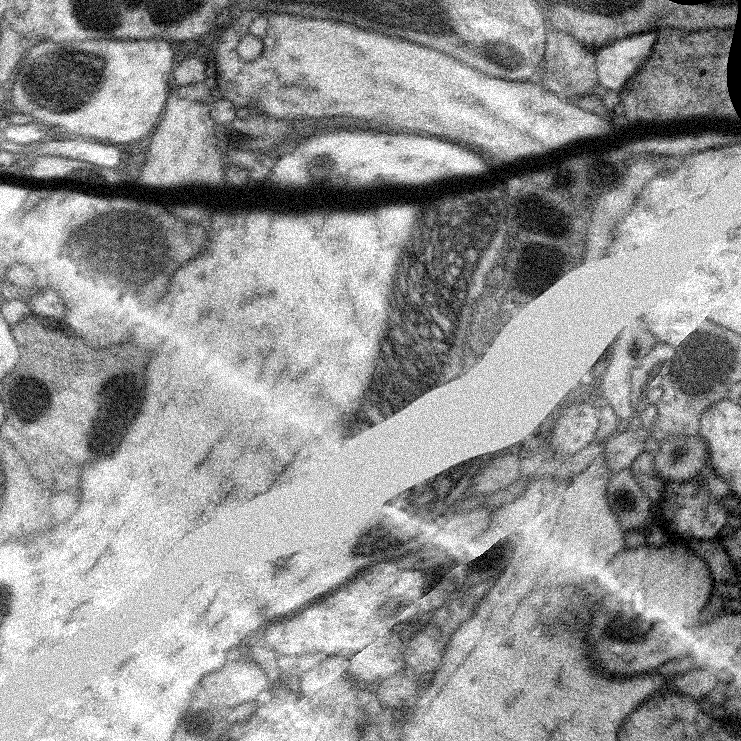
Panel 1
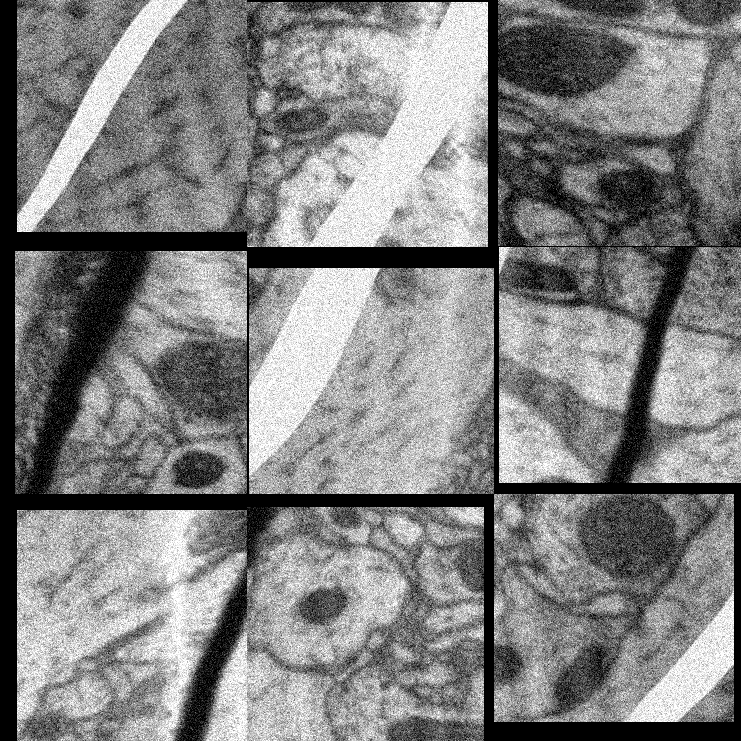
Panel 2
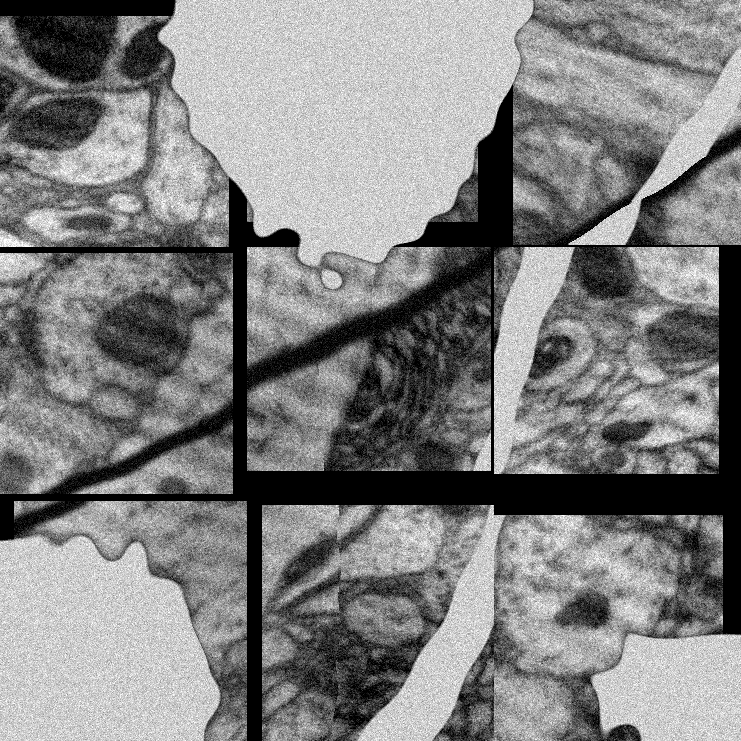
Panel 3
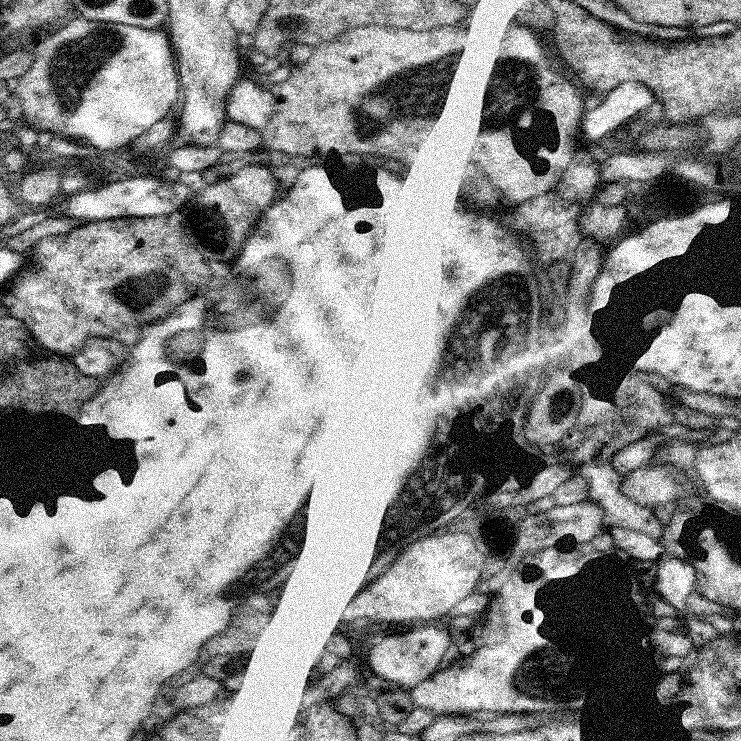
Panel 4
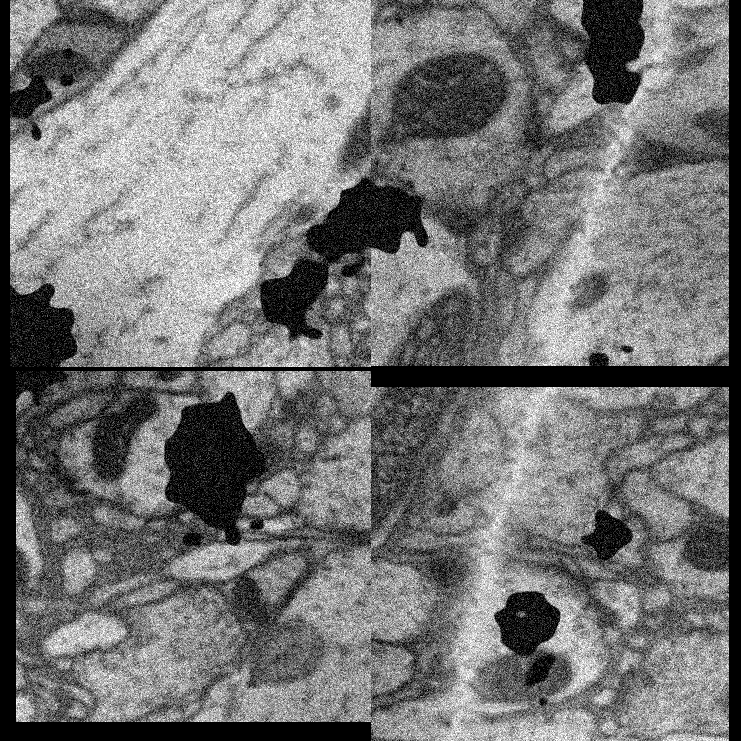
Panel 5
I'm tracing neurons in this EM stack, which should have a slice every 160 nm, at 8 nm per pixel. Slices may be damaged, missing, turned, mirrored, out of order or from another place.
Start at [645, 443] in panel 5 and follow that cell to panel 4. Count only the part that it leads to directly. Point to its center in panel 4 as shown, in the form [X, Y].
[637, 454]

